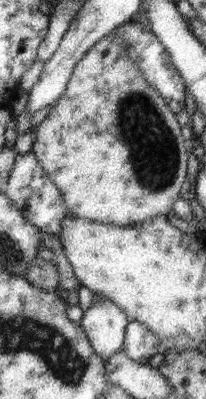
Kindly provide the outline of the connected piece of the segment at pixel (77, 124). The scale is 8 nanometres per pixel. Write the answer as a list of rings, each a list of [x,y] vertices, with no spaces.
[[[118,29],[111,32],[111,34],[107,34],[107,36],[103,36],[99,42],[95,42],[95,45],[85,52],[85,56],[73,68],[73,74],[69,78],[65,94],[55,102],[53,109],[49,111],[45,119],[38,126],[32,128],[32,130],[36,134],[36,138],[31,151],[40,159],[49,178],[52,178],[53,182],[60,187],[61,194],[64,194],[69,211],[75,217],[111,225],[142,226],[153,218],[167,216],[167,212],[171,212],[175,200],[179,198],[181,184],[183,184],[183,180],[187,176],[187,148],[185,148],[185,140],[181,136],[181,125],[177,124],[175,111],[165,102],[165,98],[161,96],[160,91],[145,78],[144,71],[137,66],[136,58],[132,51],[129,50],[124,35],[119,34]]]

